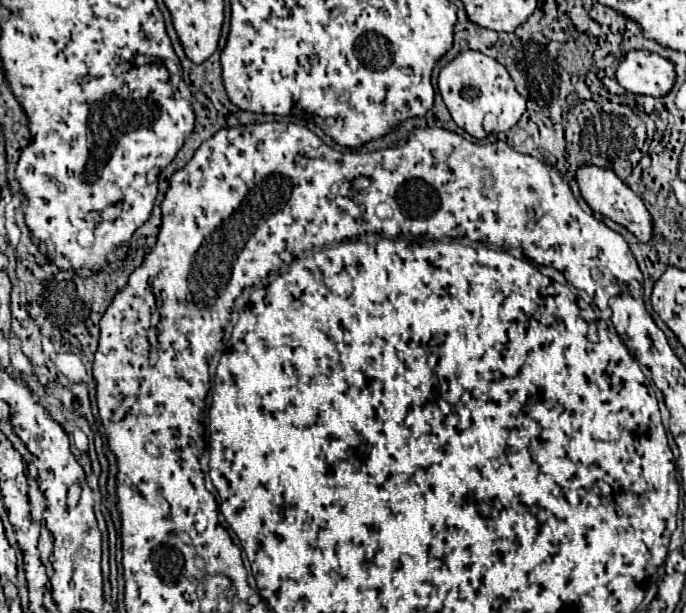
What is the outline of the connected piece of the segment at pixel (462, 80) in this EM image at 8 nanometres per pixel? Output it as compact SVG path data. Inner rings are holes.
M464 50L454 60L450 60L438 74L440 96L452 116L452 120L474 138L484 138L484 118L486 114L496 116L496 132L512 128L526 110L524 98L516 92L514 82L506 68L494 58L484 56L482 52Z

